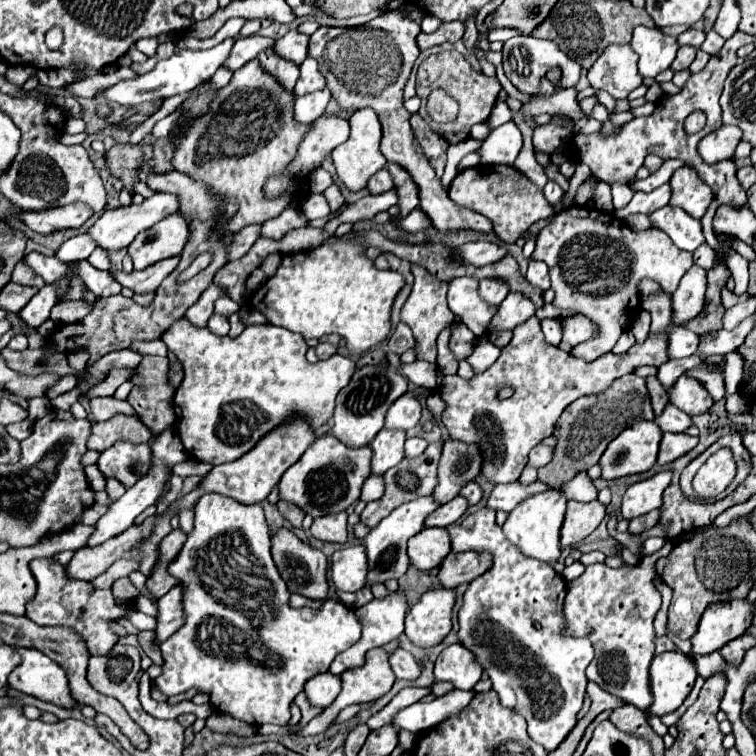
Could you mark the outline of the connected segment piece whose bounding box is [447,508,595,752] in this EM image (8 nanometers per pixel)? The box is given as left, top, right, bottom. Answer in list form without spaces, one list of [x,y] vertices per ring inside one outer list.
[[[483,508],[467,516],[459,526],[455,524],[447,530],[451,536],[453,552],[487,550],[493,554],[493,568],[475,578],[463,596],[463,608],[459,610],[459,640],[481,662],[483,670],[493,682],[493,690],[501,698],[501,704],[521,714],[527,720],[529,736],[539,742],[547,752],[553,752],[577,724],[577,712],[583,706],[587,686],[585,668],[595,656],[593,646],[587,638],[561,634],[561,630],[565,628],[563,602],[567,594],[567,584],[549,564],[529,558],[517,550],[505,538],[501,526],[495,524],[495,510],[491,508]]]

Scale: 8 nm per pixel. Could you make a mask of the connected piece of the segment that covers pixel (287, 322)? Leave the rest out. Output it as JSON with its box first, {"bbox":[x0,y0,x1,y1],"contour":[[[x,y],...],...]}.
{"bbox":[253,240,405,356],"contour":[[[337,240],[313,250],[285,254],[277,274],[261,288],[263,296],[259,298],[257,292],[253,298],[255,308],[263,312],[271,324],[299,332],[305,340],[339,334],[345,338],[349,354],[361,356],[389,336],[391,306],[405,286],[401,274],[377,270],[365,254],[367,248],[367,244]]]}

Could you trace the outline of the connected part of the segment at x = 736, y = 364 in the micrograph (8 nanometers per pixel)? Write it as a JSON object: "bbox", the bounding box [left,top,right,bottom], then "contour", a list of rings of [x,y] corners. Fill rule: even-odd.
{"bbox":[725,352,743,396],"contour":[[[731,352],[725,358],[727,358],[725,388],[727,388],[727,396],[729,396],[729,394],[735,394],[741,388],[739,378],[743,378],[743,356],[739,356],[737,352]]]}

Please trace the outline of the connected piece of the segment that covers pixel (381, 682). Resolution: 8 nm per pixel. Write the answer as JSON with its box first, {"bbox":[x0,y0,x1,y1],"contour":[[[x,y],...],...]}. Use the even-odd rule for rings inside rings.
{"bbox":[295,648,395,736],"contour":[[[373,648],[373,650],[367,654],[365,666],[345,670],[345,672],[341,674],[341,680],[343,680],[343,690],[341,690],[341,694],[335,698],[335,702],[333,702],[331,706],[327,706],[323,714],[319,714],[317,718],[309,720],[309,722],[307,722],[299,732],[295,732],[295,734],[299,734],[299,736],[319,734],[319,732],[323,732],[327,726],[331,726],[331,722],[337,718],[337,714],[339,714],[343,708],[347,708],[347,706],[351,706],[351,704],[373,702],[373,700],[385,696],[385,694],[391,690],[393,682],[395,682],[395,674],[393,674],[393,670],[391,670],[391,666],[389,666],[389,652],[385,652],[383,648]]]}

